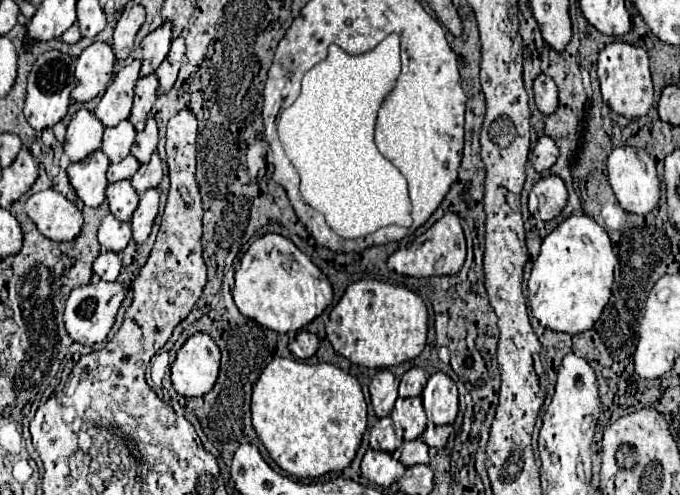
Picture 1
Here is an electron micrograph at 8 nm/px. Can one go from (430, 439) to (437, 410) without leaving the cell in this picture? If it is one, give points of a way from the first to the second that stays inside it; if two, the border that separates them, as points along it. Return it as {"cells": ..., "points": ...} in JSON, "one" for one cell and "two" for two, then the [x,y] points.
{"cells":"two","points":[[427,425],[429,425],[429,423],[433,423],[433,427],[449,427],[449,425],[451,425],[452,432]]}

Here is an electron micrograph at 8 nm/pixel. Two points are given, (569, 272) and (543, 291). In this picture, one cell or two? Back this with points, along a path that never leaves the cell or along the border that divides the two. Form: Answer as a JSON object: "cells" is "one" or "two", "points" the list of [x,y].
{"cells":"one","points":[[556,285]]}

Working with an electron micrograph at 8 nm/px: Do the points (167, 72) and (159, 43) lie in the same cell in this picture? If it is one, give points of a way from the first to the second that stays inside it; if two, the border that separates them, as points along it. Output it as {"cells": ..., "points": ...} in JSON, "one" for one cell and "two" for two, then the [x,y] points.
{"cells":"two","points":[[155,74],[159,65],[169,54],[173,39]]}

